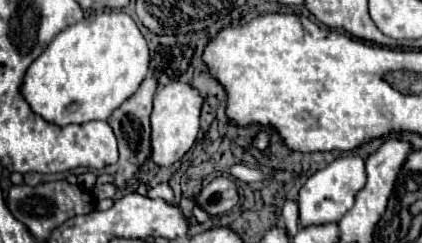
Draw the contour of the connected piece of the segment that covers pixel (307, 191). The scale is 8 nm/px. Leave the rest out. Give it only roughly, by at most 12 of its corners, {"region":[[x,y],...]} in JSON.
{"region":[[338,157],[300,189],[302,225],[336,223],[366,185],[366,159]]}

